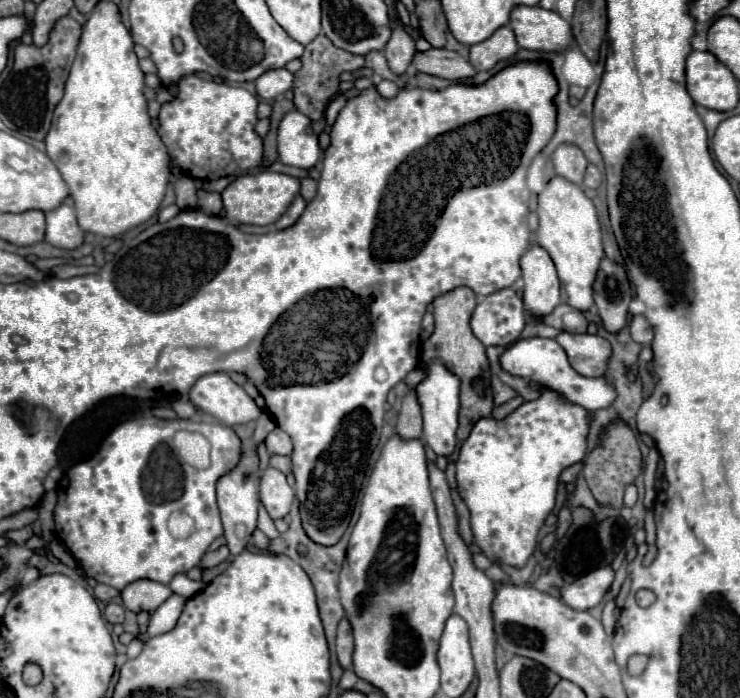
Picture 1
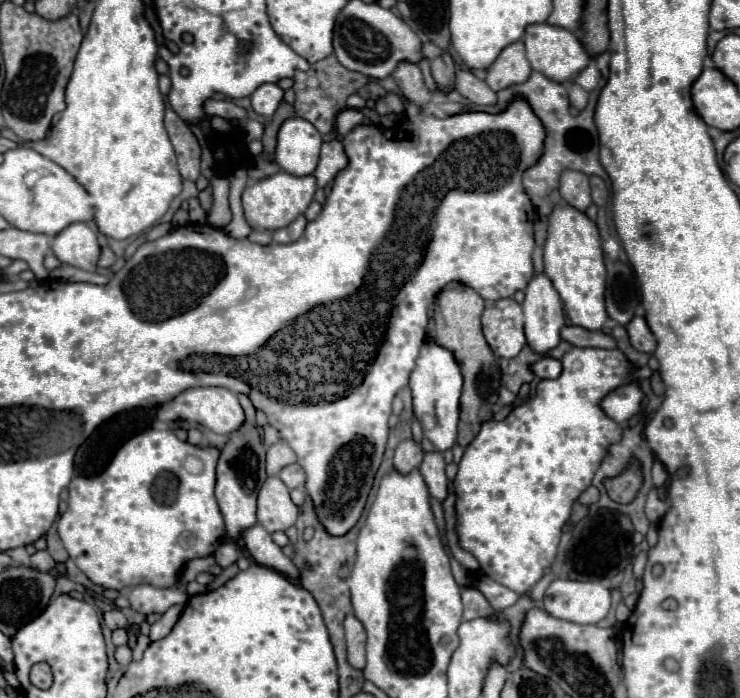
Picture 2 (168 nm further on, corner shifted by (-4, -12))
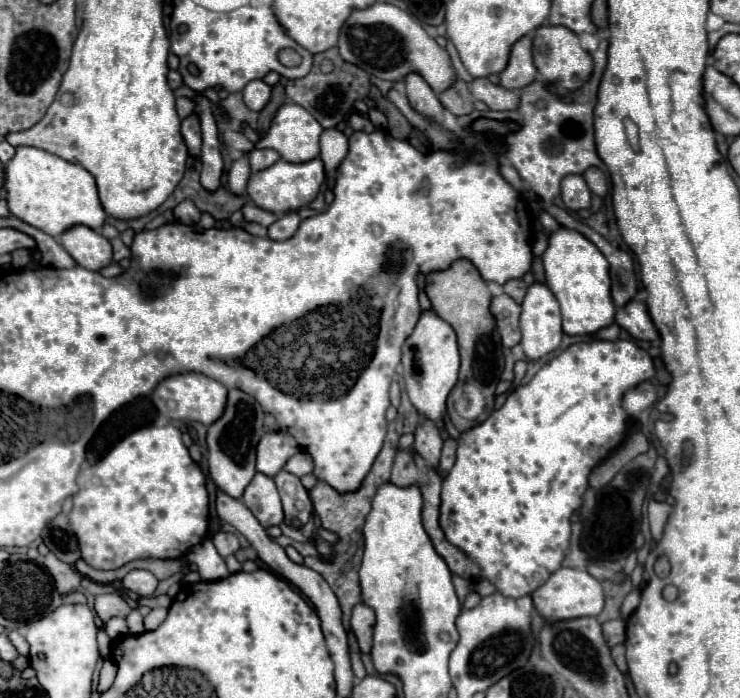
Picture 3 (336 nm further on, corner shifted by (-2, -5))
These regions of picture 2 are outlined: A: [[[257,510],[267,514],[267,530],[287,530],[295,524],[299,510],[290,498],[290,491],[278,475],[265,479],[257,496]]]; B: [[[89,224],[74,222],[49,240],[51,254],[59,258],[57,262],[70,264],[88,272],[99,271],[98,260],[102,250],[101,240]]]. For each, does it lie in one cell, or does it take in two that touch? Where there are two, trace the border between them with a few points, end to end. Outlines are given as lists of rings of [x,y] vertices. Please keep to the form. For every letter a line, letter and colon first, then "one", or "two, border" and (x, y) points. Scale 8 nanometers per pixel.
A: one
B: one

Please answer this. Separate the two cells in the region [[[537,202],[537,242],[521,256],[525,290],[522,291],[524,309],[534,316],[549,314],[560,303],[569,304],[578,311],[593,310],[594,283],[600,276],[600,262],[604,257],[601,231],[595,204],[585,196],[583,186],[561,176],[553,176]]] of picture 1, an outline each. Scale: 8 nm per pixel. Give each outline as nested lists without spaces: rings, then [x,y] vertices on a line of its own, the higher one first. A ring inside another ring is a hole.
[[[553,176],[541,194],[537,202],[537,216],[539,216],[539,228],[537,228],[537,242],[545,248],[549,256],[553,259],[557,270],[557,275],[561,284],[563,302],[569,304],[578,311],[589,313],[589,308],[593,310],[594,283],[600,276],[600,262],[604,257],[603,244],[601,244],[601,231],[603,226],[599,226],[597,220],[597,210],[595,204],[585,196],[583,186],[570,182],[561,176]]]
[[[533,244],[521,256],[520,268],[525,280],[525,290],[521,295],[524,309],[540,317],[563,302],[555,263],[545,248]]]

